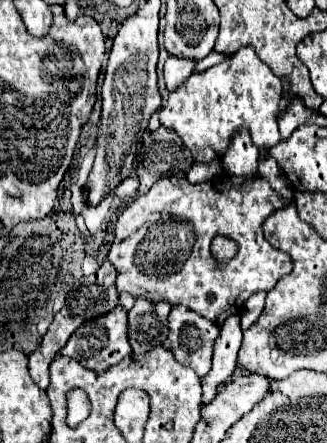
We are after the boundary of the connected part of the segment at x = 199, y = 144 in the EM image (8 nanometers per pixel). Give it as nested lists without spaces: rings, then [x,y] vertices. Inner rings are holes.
[[[242,47],[238,53],[234,53],[226,61],[214,65],[212,69],[208,69],[200,75],[190,75],[178,89],[174,89],[166,101],[166,107],[160,109],[160,121],[164,127],[168,127],[180,135],[184,145],[192,151],[194,161],[208,163],[208,161],[220,159],[226,153],[226,149],[230,145],[230,137],[242,125],[250,127],[254,145],[274,147],[280,141],[280,131],[278,131],[278,123],[276,123],[276,111],[278,111],[280,97],[282,97],[282,81],[278,81],[278,77],[270,71],[270,67],[266,67],[258,59],[258,55],[254,53],[252,47]]]

